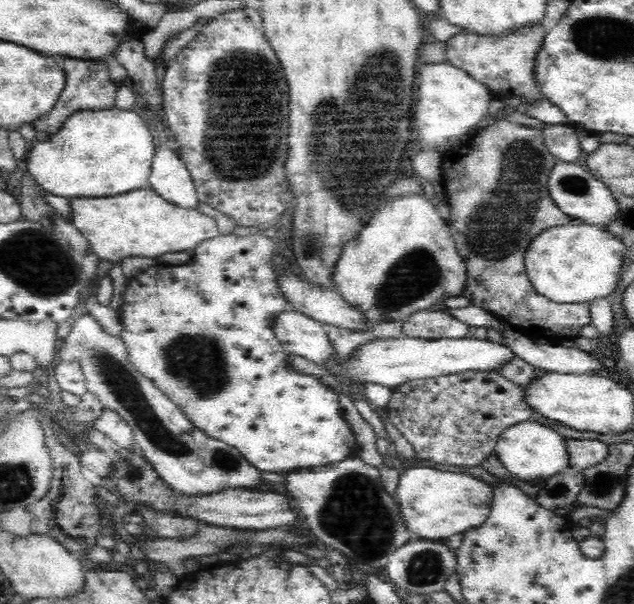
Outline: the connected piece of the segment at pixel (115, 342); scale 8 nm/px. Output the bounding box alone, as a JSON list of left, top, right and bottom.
[57,311,268,495]

